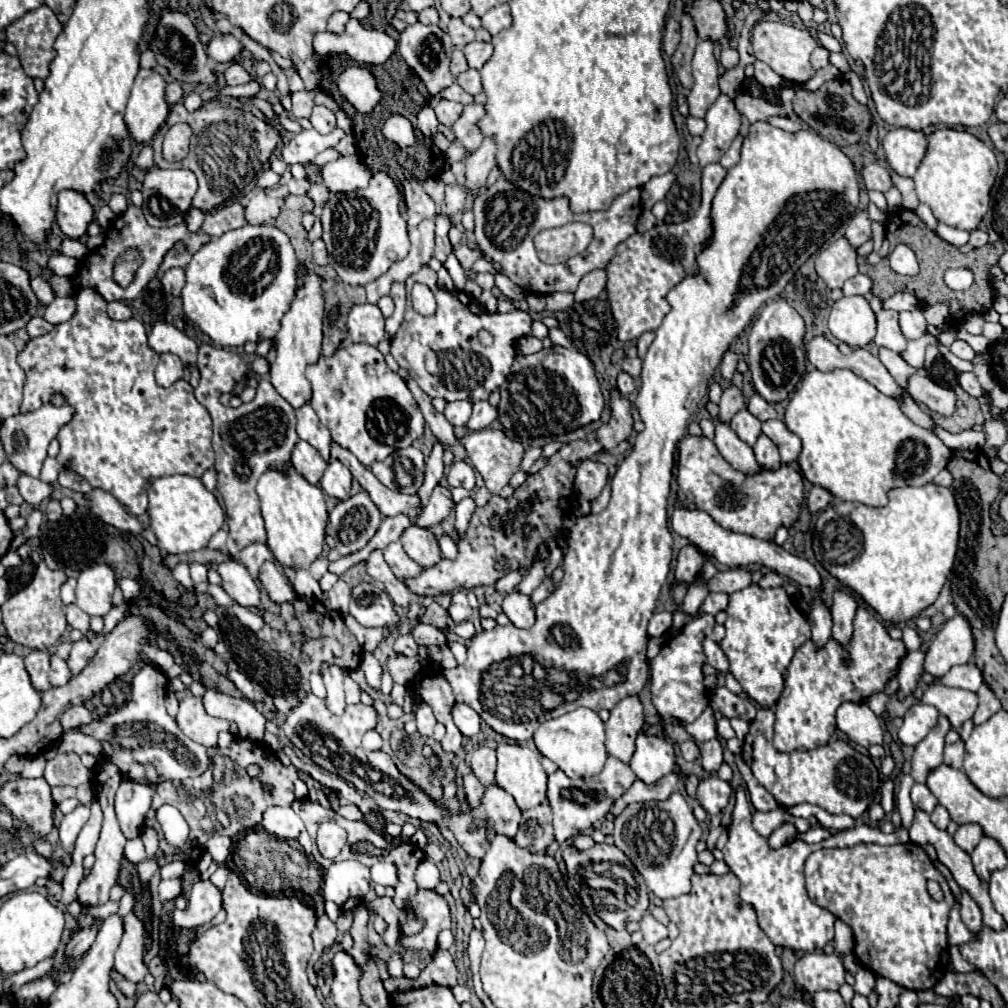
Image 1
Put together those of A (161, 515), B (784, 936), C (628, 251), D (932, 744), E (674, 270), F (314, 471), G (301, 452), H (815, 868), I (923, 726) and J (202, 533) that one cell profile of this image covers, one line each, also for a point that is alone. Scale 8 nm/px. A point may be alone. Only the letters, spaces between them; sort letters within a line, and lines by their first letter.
A J
B
C E
D
F G
H
I

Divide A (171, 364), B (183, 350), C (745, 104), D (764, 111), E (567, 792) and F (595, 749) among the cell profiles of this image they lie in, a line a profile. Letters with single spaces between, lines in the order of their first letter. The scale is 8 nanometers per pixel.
A
B
C D
E
F

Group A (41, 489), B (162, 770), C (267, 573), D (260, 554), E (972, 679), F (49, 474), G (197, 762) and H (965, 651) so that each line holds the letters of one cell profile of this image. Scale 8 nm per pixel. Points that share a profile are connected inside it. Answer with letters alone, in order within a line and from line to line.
A
B G
C
D
E
F
H

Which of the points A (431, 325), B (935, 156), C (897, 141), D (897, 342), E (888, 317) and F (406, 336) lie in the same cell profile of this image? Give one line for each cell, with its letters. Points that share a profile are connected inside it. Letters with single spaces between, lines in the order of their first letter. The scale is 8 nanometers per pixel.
A F
B
C
D E

